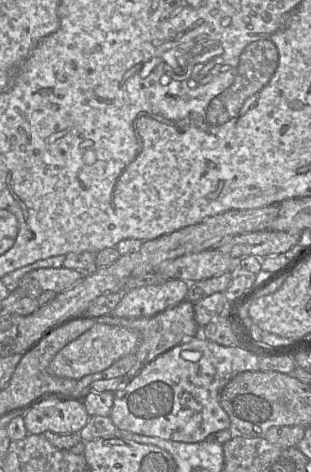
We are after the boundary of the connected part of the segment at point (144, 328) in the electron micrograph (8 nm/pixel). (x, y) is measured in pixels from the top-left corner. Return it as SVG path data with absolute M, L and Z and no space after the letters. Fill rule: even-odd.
M187 300L152 317L122 318L113 315L103 315L103 318L97 319L97 323L126 327L135 331L139 336L139 346L136 349L137 360L132 369L123 375L123 377L125 377L125 385L159 355L182 343L186 339L194 338L201 334L201 328L195 321L194 304Z

